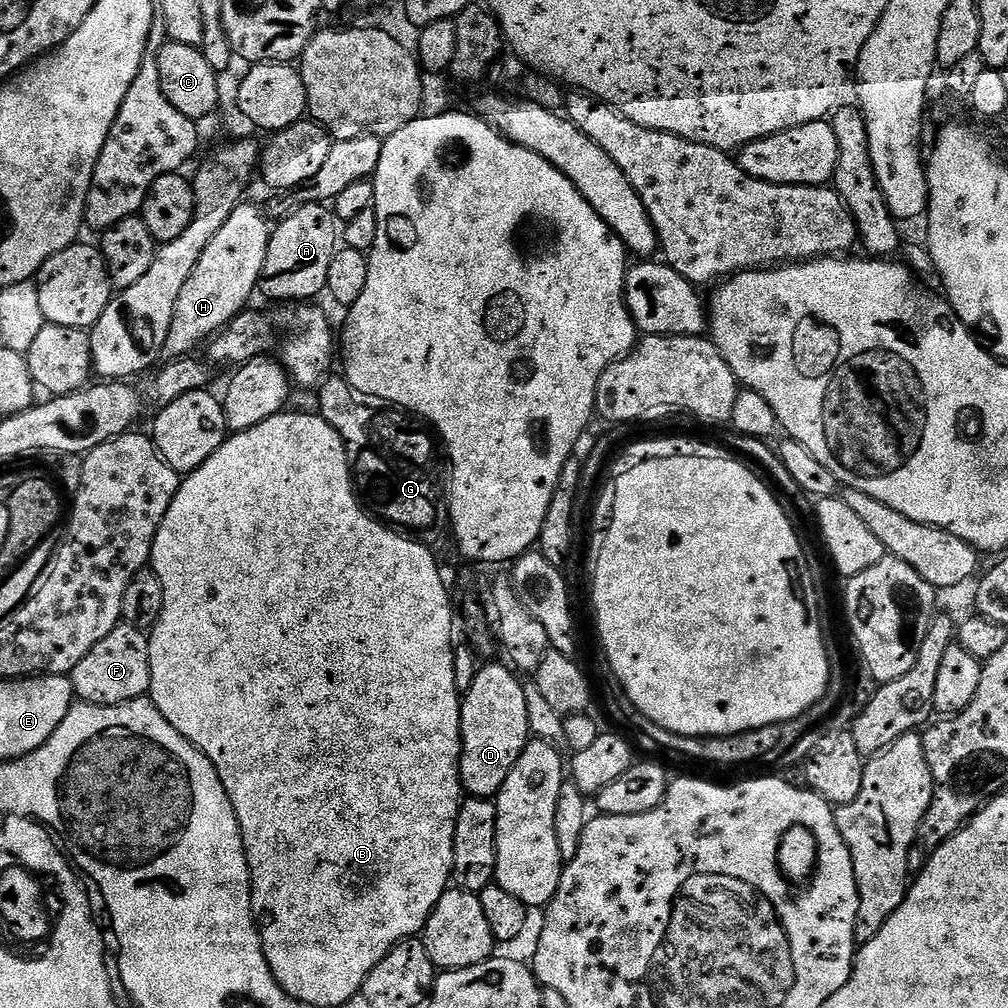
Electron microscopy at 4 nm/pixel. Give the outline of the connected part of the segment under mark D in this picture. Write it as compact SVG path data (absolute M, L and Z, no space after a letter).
M507 663L488 664L477 671L474 686L460 702L460 787L472 798L495 798L514 762L528 744L525 685Z

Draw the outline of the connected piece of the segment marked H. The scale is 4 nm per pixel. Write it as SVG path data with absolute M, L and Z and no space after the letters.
M241 202L230 214L230 219L214 234L210 246L202 250L198 266L190 274L182 294L174 306L174 322L170 322L170 334L166 338L164 356L168 360L179 360L195 353L196 347L221 332L232 319L249 307L248 299L257 295L262 262L266 262L270 223L256 204Z

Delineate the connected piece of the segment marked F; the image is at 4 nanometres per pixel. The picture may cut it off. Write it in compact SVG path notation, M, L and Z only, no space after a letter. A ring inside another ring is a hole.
M121 623L70 674L72 691L77 701L85 704L97 704L107 708L115 708L131 700L147 697L152 690L150 682L150 646L149 633L142 628L135 628Z

